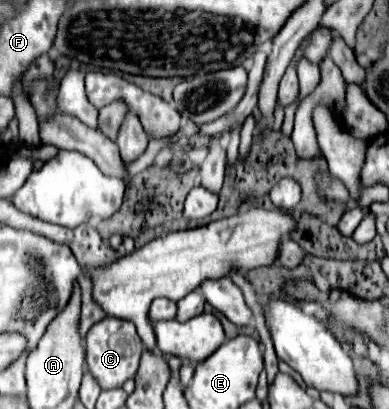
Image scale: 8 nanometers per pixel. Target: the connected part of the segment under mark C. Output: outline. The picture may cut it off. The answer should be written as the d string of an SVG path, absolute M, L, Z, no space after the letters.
M104 317L100 323L92 325L92 329L88 331L86 341L88 341L88 349L86 349L88 371L94 373L94 377L98 379L98 383L104 391L118 389L128 379L136 377L138 359L140 359L140 353L142 353L144 345L142 345L142 341L136 333L136 327L132 327L132 323L122 321L122 319Z

